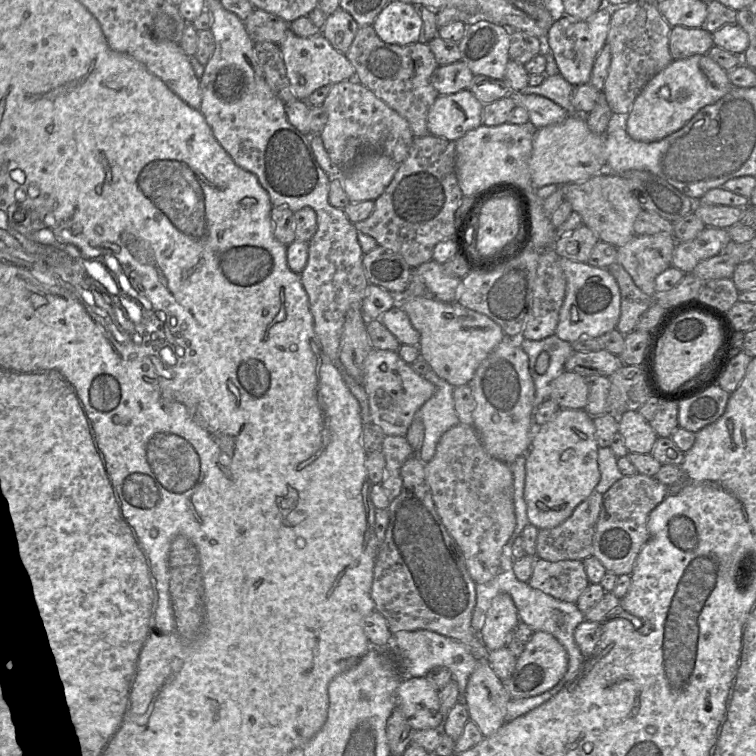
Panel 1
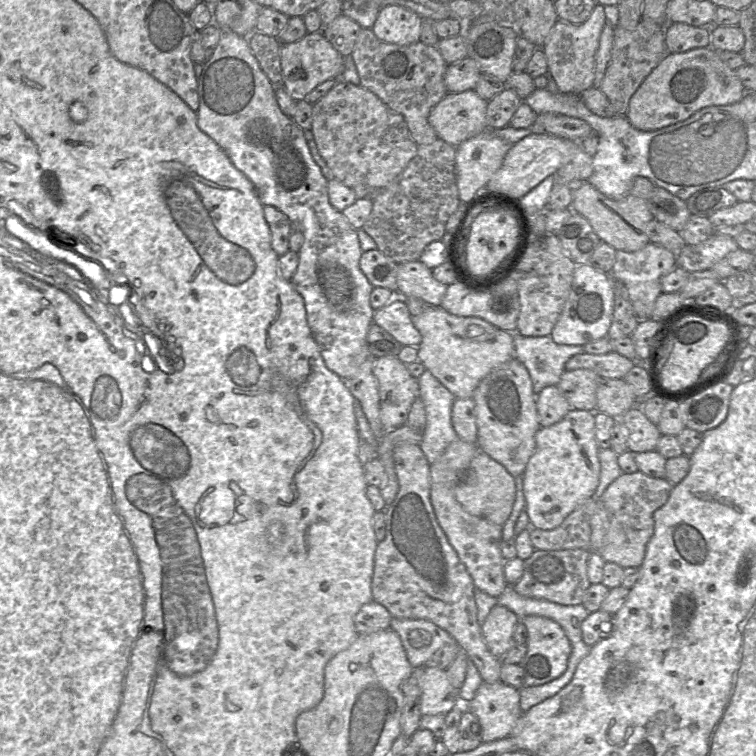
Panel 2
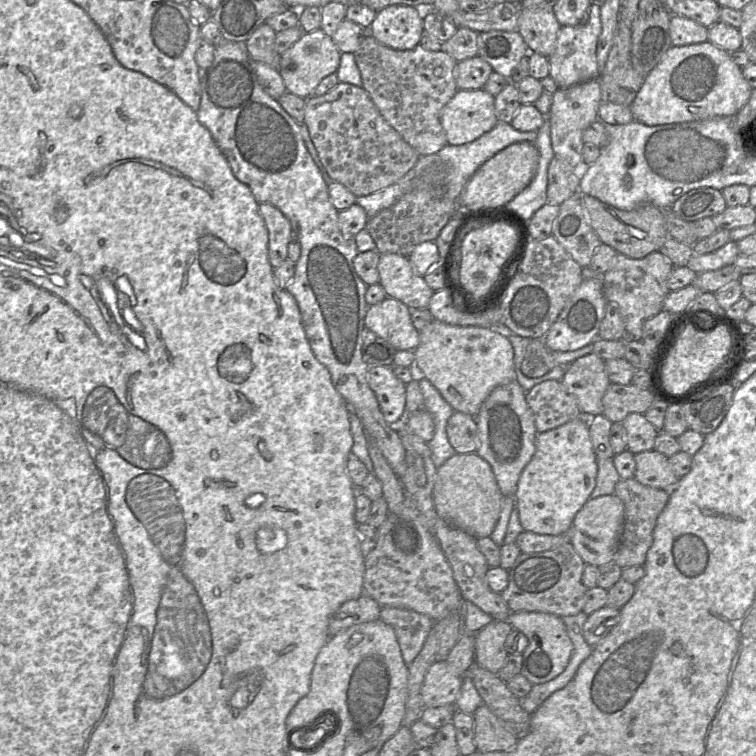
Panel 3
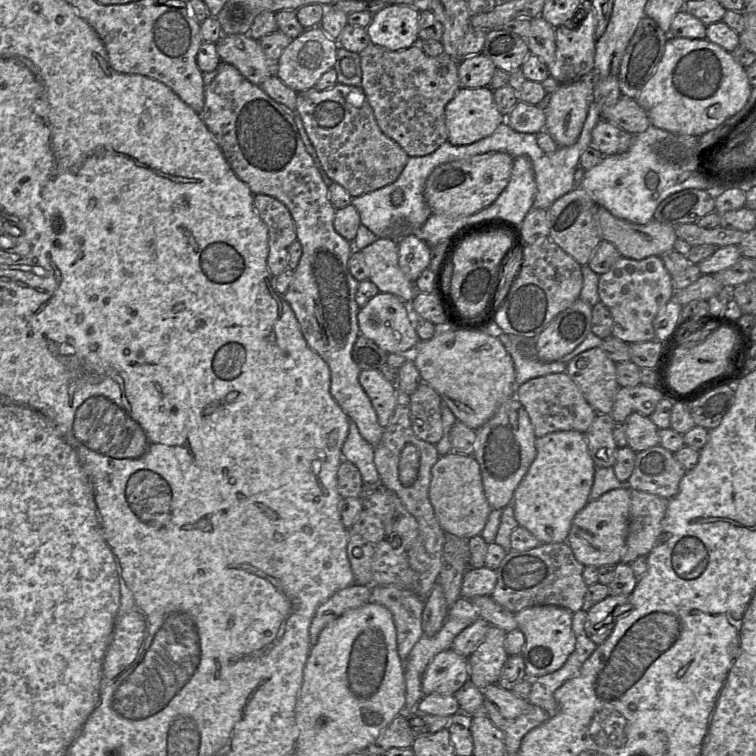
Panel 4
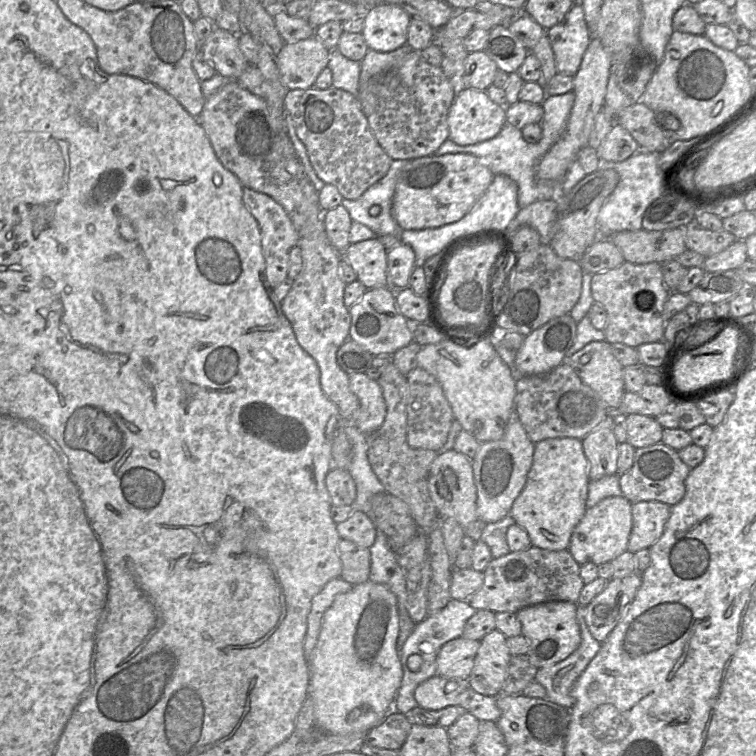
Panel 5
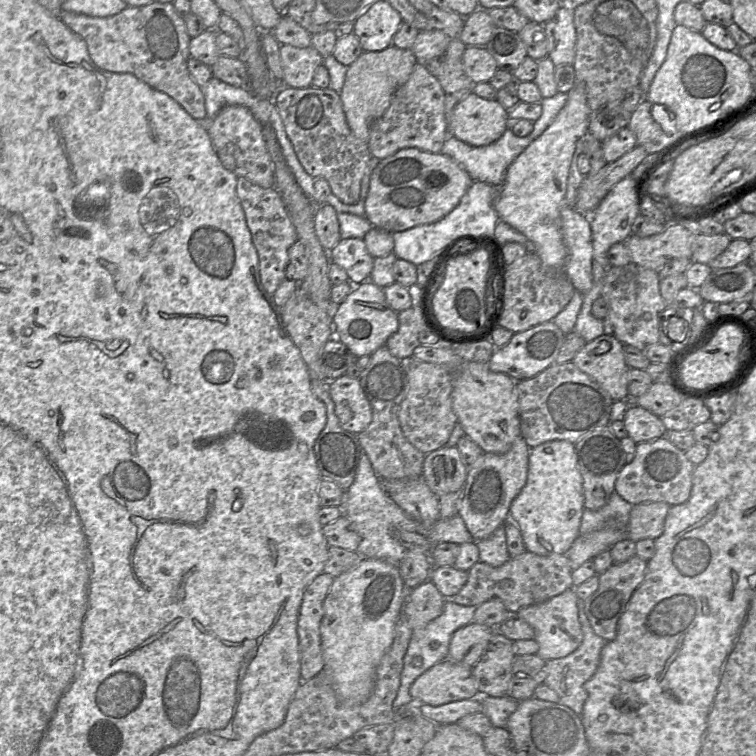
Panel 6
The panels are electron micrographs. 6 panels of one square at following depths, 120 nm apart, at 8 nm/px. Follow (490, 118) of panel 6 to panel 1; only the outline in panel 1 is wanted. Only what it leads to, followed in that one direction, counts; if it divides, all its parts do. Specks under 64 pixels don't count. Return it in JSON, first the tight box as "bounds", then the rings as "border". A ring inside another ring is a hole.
{"bounds":[428,89,483,141],"border":[[[469,89],[439,95],[428,112],[429,134],[457,141],[483,124],[483,108]]]}

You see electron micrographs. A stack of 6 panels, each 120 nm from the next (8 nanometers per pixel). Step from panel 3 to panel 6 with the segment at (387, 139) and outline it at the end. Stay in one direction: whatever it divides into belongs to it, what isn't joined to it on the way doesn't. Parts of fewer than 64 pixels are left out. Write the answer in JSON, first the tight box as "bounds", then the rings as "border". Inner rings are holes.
{"bounds":[274,87,378,204],"border":[[[280,87],[274,96],[274,103],[283,121],[286,134],[290,139],[294,151],[304,169],[312,177],[325,178],[332,193],[346,204],[356,204],[360,199],[361,183],[368,169],[373,170],[378,159],[374,158],[365,143],[354,136],[345,117],[340,95],[334,90],[327,88]]]}

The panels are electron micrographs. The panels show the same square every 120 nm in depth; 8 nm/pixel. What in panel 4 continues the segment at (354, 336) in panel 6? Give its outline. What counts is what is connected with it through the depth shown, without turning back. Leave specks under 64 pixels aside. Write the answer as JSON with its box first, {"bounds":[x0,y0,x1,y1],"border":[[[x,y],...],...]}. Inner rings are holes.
{"bounds":[357,294,420,354],"border":[[[376,294],[360,307],[357,319],[360,334],[375,342],[388,354],[412,354],[419,344],[420,339],[413,326],[413,313],[409,304],[394,294]]]}

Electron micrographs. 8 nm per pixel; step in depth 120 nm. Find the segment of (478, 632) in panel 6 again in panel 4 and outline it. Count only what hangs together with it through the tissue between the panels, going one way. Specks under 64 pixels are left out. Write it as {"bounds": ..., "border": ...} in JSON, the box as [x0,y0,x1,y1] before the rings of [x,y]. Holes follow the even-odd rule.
{"bounds":[423,649,469,696],"border":[[[453,649],[434,656],[423,678],[423,696],[437,693],[455,695],[469,681],[469,659]]]}

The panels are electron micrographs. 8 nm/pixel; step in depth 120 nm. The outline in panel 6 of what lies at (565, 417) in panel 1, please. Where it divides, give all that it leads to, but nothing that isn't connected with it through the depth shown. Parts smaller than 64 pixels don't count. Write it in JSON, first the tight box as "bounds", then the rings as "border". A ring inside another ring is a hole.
{"bounds":[509,440,584,556],"border":[[[552,440],[531,448],[526,484],[509,510],[509,519],[519,527],[526,551],[540,556],[565,554],[580,535],[584,509],[583,480],[575,445]]]}

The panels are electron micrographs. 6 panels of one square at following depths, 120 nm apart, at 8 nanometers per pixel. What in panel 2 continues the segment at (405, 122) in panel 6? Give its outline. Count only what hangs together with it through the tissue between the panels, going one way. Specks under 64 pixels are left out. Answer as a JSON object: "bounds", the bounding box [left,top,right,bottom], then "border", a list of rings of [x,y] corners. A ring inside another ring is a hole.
{"bounds":[351,28,448,145],"border":[[[362,28],[351,56],[360,77],[360,85],[404,117],[417,145],[433,143],[438,136],[429,123],[429,114],[448,93],[444,83],[447,63],[437,46],[421,41],[410,45],[391,44],[378,39],[372,28]]]}

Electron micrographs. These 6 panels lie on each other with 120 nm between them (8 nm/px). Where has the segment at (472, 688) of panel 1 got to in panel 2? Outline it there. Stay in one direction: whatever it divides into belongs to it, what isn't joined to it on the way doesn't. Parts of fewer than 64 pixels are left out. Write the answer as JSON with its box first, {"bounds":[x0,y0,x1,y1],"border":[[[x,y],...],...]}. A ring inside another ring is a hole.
{"bounds":[461,681,522,742],"border":[[[502,681],[495,683],[482,682],[468,705],[461,706],[466,707],[477,717],[480,723],[482,742],[493,742],[511,735],[519,723],[522,716],[519,699],[519,690],[506,685]]]}

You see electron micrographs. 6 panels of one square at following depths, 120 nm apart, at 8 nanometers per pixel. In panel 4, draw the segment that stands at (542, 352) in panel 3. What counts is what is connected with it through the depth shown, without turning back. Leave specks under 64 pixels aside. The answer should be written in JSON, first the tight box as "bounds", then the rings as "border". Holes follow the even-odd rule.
{"bounds":[498,333,567,386],"border":[[[501,333],[498,338],[513,359],[517,386],[533,378],[566,372],[567,363],[543,362],[539,359],[536,337]]]}

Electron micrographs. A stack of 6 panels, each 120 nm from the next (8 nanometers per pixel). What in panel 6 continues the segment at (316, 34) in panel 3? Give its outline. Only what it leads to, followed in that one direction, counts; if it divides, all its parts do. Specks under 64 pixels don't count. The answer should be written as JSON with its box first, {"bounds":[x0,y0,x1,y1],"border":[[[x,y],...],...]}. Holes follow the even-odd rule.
{"bounds":[280,44,323,88],"border":[[[287,44],[280,46],[283,69],[281,86],[307,88],[312,86],[316,68],[323,63],[322,55],[312,46],[298,48]]]}

